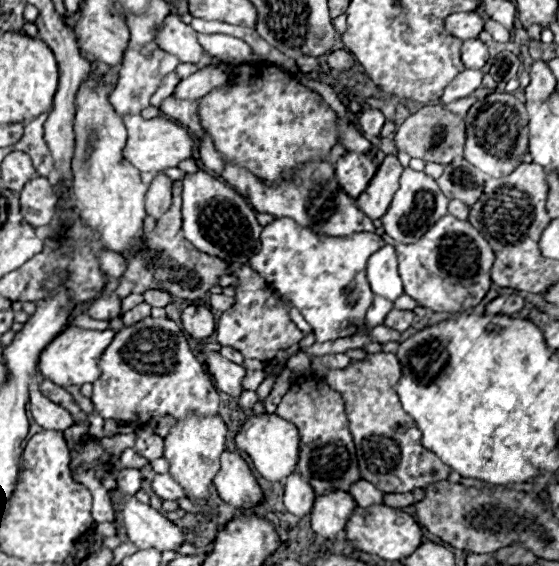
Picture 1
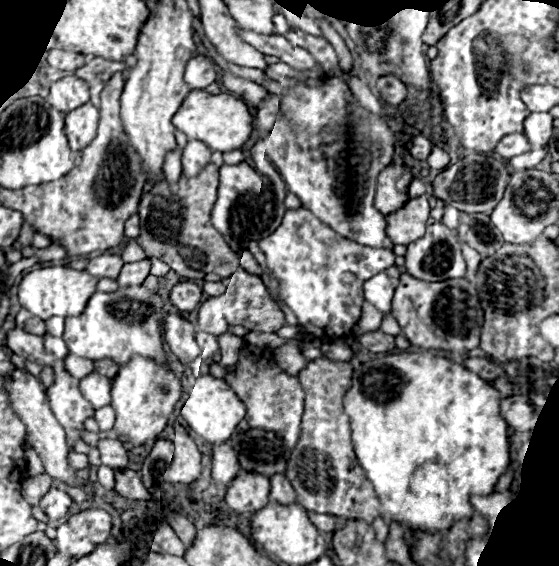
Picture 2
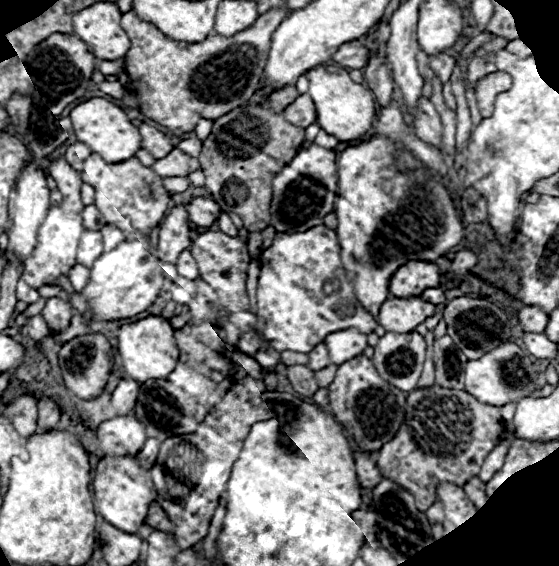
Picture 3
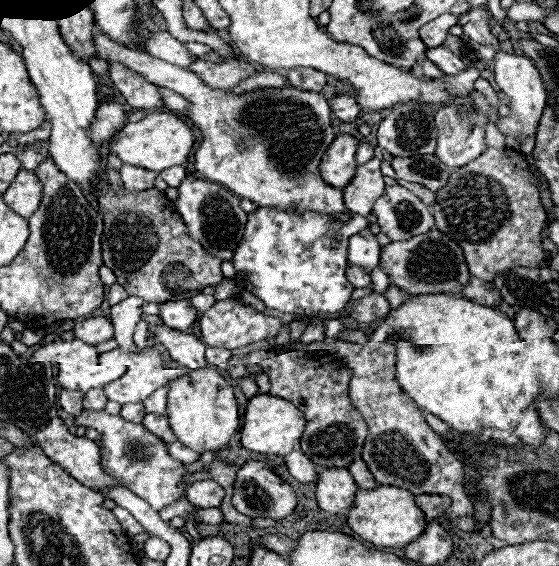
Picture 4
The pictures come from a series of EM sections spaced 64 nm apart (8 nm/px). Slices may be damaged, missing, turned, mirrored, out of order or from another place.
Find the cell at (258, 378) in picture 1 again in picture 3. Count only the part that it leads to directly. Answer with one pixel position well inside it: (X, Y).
(181, 297)

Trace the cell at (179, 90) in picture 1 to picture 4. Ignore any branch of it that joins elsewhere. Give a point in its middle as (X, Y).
(228, 74)

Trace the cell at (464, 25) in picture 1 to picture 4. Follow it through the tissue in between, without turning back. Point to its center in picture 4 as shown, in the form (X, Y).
(434, 33)

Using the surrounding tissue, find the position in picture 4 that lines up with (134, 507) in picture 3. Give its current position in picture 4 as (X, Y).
(407, 518)

